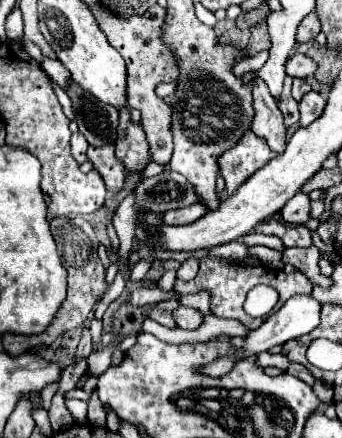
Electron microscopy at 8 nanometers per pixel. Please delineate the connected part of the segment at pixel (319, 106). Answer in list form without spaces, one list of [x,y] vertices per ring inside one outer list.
[[[306,93],[300,101],[300,125],[308,127],[312,121],[316,121],[326,105],[326,99],[320,93]]]

